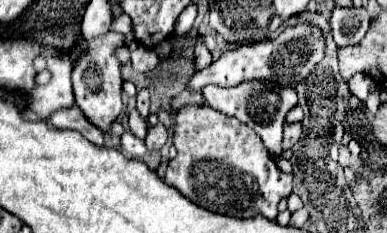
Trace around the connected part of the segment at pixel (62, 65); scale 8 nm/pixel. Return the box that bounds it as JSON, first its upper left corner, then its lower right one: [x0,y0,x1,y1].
[29,48,74,120]

